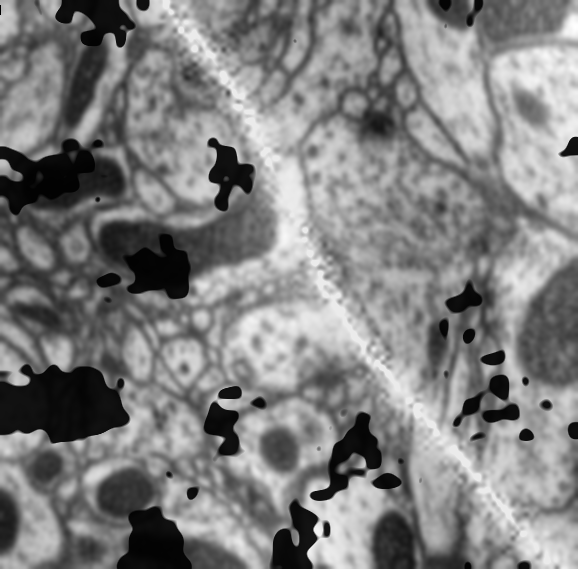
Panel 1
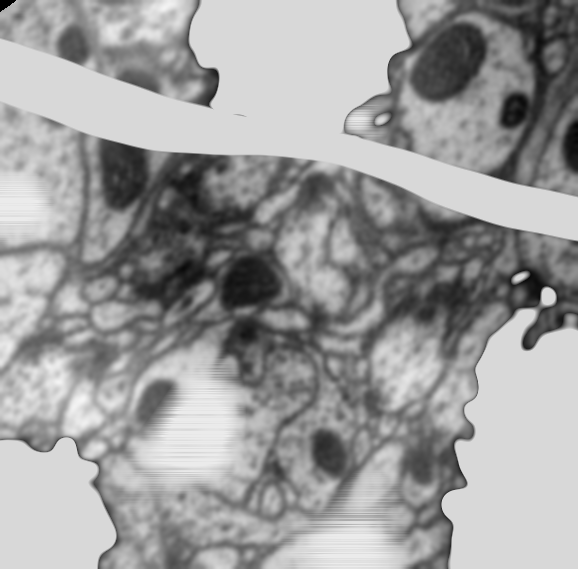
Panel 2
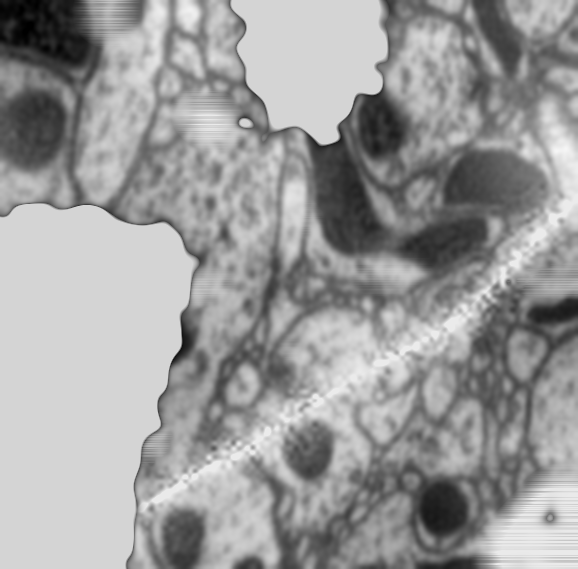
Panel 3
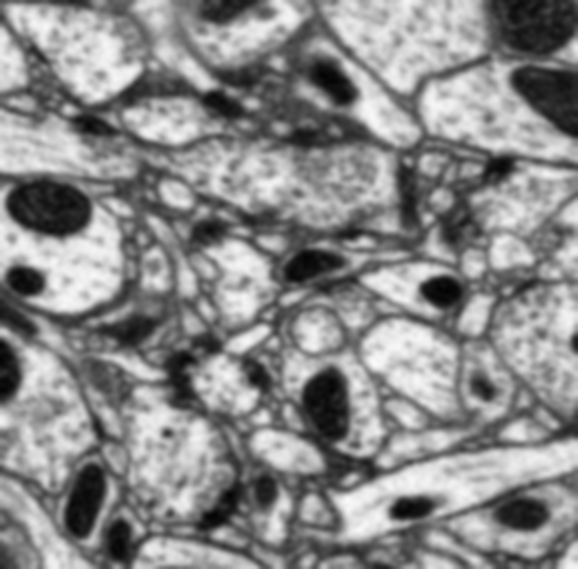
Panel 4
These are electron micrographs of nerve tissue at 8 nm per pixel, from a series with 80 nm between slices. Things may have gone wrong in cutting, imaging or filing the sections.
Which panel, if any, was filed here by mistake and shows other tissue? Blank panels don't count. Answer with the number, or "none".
none

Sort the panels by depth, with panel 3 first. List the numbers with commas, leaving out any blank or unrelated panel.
3, 1, 4, 2

